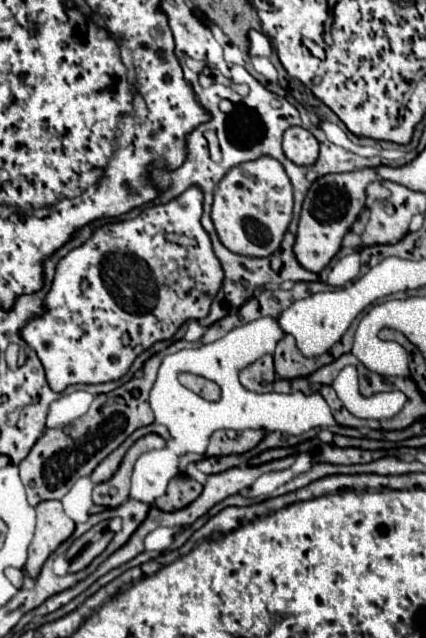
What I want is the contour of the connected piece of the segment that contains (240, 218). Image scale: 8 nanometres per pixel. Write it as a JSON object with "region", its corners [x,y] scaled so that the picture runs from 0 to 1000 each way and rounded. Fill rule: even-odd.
{"region":[[[617,243],[594,252],[552,259],[514,284],[500,315],[495,343],[514,365],[519,381],[580,403],[631,403],[655,390],[660,375],[688,337],[688,293],[664,259]]]}

